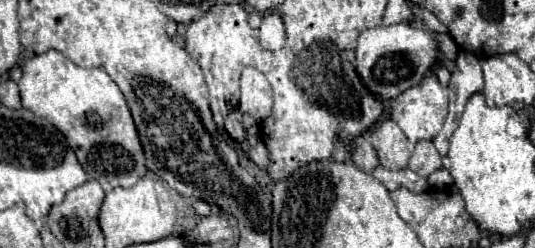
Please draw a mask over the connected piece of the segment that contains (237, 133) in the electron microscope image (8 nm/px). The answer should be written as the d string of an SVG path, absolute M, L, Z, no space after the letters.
M234 110L234 112L230 112L224 124L226 124L226 130L228 130L228 134L230 134L234 140L238 142L242 142L244 140L246 130L242 124L242 112L240 112L240 110Z

